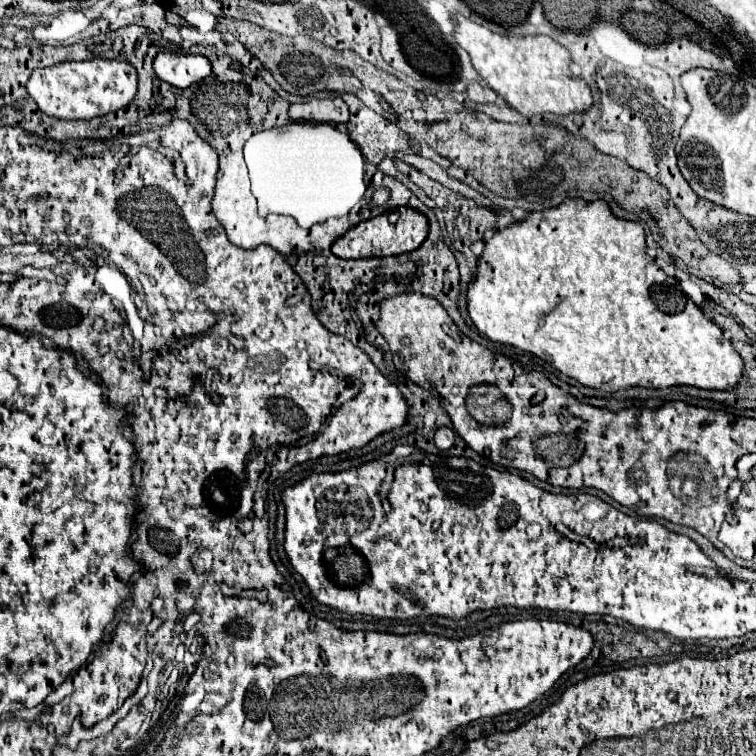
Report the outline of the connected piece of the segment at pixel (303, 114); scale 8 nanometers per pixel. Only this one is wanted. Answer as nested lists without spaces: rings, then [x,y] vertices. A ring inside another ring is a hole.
[[[312,99],[308,103],[298,103],[290,107],[292,121],[308,121],[308,123],[334,123],[344,125],[348,121],[348,105],[336,99]]]

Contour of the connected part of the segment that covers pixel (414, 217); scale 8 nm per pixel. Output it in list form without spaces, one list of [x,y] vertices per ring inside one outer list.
[[[400,207],[398,213],[400,219],[396,223],[388,221],[388,213],[358,223],[332,245],[332,253],[340,259],[368,259],[368,257],[394,257],[394,255],[414,251],[428,237],[428,219],[426,215],[408,207]]]

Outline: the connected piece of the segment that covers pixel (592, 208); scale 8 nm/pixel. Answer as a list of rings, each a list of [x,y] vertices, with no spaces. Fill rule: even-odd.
[[[566,199],[560,207],[556,209],[546,209],[538,213],[530,213],[524,221],[510,225],[508,229],[496,231],[490,241],[486,241],[484,253],[480,257],[478,265],[478,275],[468,287],[468,313],[484,335],[488,335],[496,343],[512,345],[520,351],[532,353],[540,357],[542,361],[550,363],[556,367],[560,373],[576,379],[584,387],[592,389],[604,389],[606,393],[614,393],[618,389],[626,387],[648,387],[648,389],[666,389],[674,385],[688,385],[696,389],[712,389],[712,391],[732,391],[744,371],[744,359],[736,353],[732,343],[724,339],[722,329],[704,317],[704,313],[682,293],[680,283],[674,277],[668,277],[656,263],[654,259],[646,253],[646,241],[644,241],[644,231],[640,223],[630,223],[624,219],[616,219],[610,211],[610,207],[604,201],[594,201],[586,203],[582,199]]]

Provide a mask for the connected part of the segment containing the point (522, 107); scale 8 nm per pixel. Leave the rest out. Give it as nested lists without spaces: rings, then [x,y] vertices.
[[[464,17],[456,19],[456,43],[464,47],[478,75],[518,113],[530,117],[538,113],[584,113],[592,107],[592,93],[586,81],[570,71],[572,57],[568,49],[544,35],[528,37],[504,37],[492,33],[484,25],[468,21]]]

